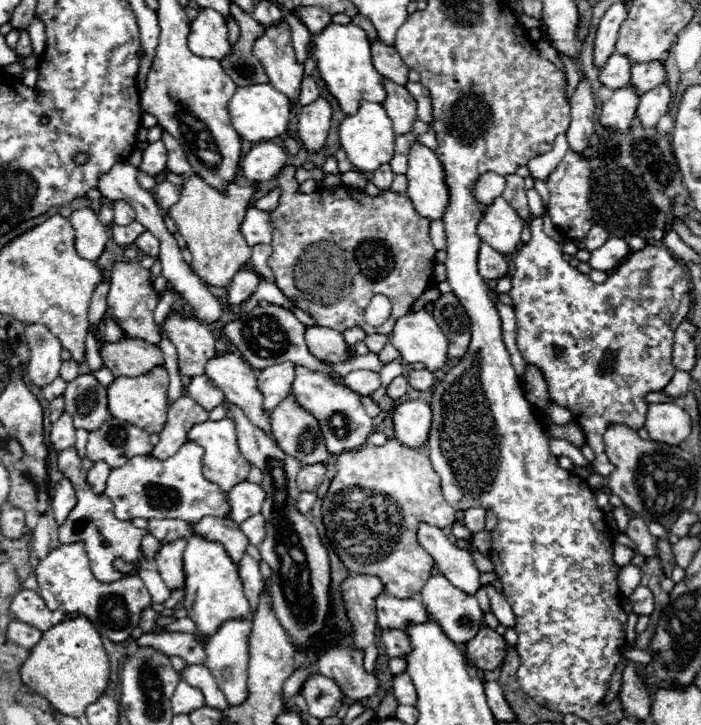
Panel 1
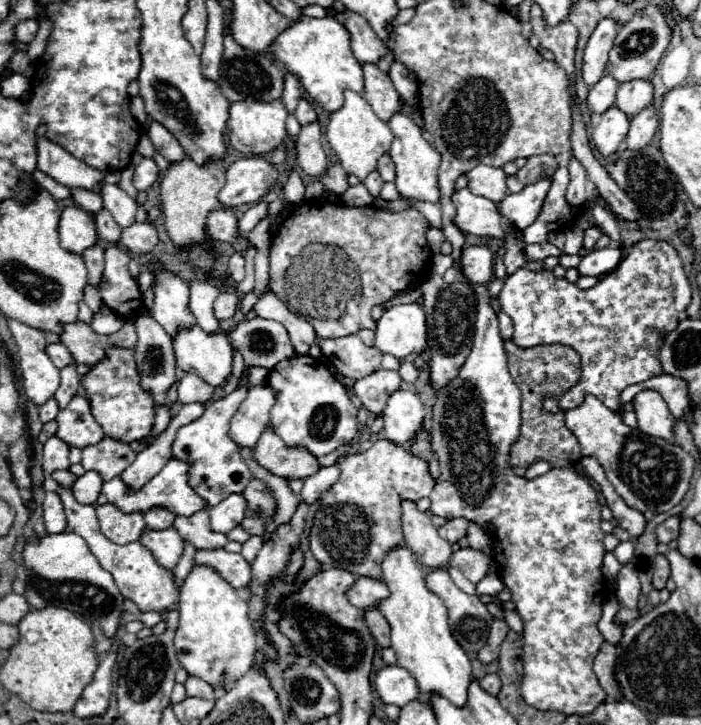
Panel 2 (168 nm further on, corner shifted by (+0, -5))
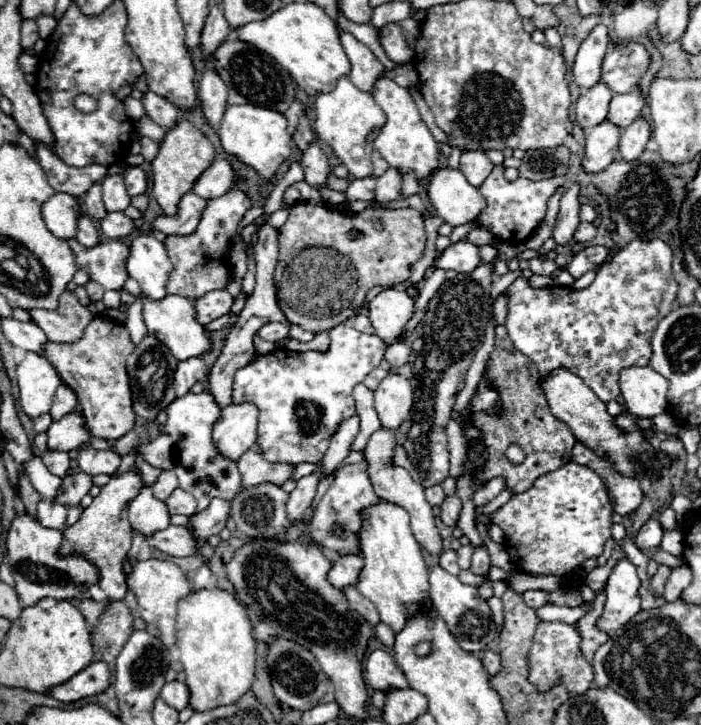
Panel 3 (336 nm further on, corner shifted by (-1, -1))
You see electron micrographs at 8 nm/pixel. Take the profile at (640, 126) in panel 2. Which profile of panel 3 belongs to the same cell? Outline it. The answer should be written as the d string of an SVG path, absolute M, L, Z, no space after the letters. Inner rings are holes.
M637 119L633 121L621 135L621 141L619 141L619 155L623 161L631 163L631 161L637 161L641 157L641 153L645 151L645 145L651 137L651 127L645 119Z

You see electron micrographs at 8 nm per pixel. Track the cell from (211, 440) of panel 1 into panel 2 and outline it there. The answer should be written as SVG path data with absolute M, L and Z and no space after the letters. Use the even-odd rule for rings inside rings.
M250 367L248 369L248 383L244 387L236 389L234 393L230 393L224 399L208 401L204 415L200 419L180 427L176 433L176 441L172 445L174 457L180 457L182 461L192 463L192 473L190 473L192 487L196 489L196 493L200 493L200 497L204 497L208 501L210 507L218 505L224 497L228 497L232 493L244 491L248 481L252 479L248 465L242 461L242 457L238 453L238 445L228 437L228 425L230 425L230 419L236 413L240 401L248 395L250 387L264 385L268 375L270 375L270 371L264 367Z

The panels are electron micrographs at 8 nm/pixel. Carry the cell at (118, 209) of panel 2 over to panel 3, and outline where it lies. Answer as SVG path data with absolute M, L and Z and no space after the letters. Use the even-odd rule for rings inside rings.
M119 173L107 175L101 185L103 185L101 187L103 189L103 203L105 203L107 211L125 211L131 205L131 197L125 191L123 175L119 175Z

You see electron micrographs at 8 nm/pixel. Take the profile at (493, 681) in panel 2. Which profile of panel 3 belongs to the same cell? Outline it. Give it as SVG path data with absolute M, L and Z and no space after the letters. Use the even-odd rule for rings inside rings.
M485 651L483 653L483 667L489 671L489 675L495 675L499 669L501 669L501 659L495 651Z

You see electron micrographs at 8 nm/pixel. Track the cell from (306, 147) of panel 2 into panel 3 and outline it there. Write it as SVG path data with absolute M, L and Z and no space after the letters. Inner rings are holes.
M317 143L309 145L309 149L301 155L301 167L305 171L305 183L309 183L313 189L325 189L327 187L329 161Z

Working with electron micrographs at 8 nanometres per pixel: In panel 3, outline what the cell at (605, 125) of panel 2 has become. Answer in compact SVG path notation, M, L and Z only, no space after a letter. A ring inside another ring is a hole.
M603 121L601 125L585 131L585 151L581 161L585 173L599 173L617 159L619 135L621 129L609 125L609 121Z

